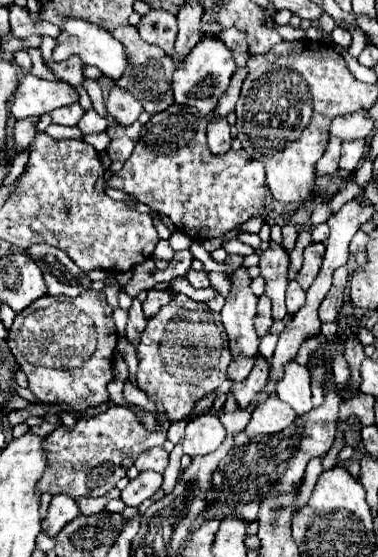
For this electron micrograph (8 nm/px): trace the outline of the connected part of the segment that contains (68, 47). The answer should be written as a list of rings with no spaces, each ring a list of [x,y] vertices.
[[[69,18],[63,26],[61,26],[61,34],[57,38],[57,48],[53,50],[53,60],[61,62],[67,60],[71,56],[81,58],[83,64],[87,66],[95,66],[103,72],[103,76],[111,78],[113,82],[117,82],[121,78],[121,74],[125,72],[125,64],[127,62],[127,54],[125,54],[125,46],[107,30],[101,30],[99,26],[93,26],[85,20],[77,20],[77,18]]]

